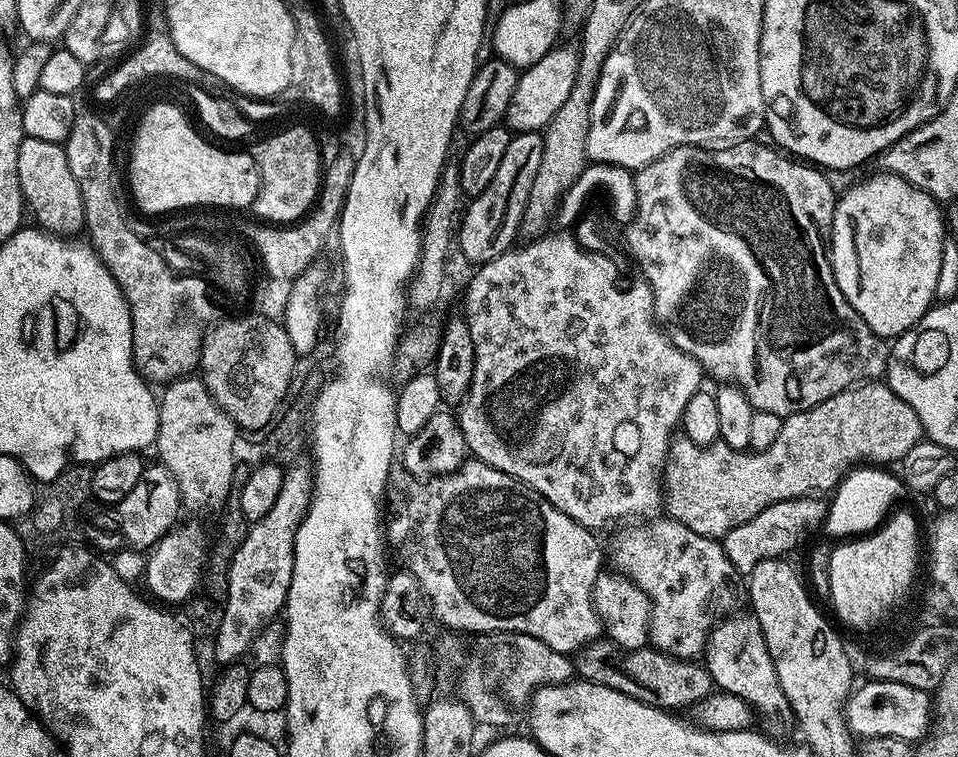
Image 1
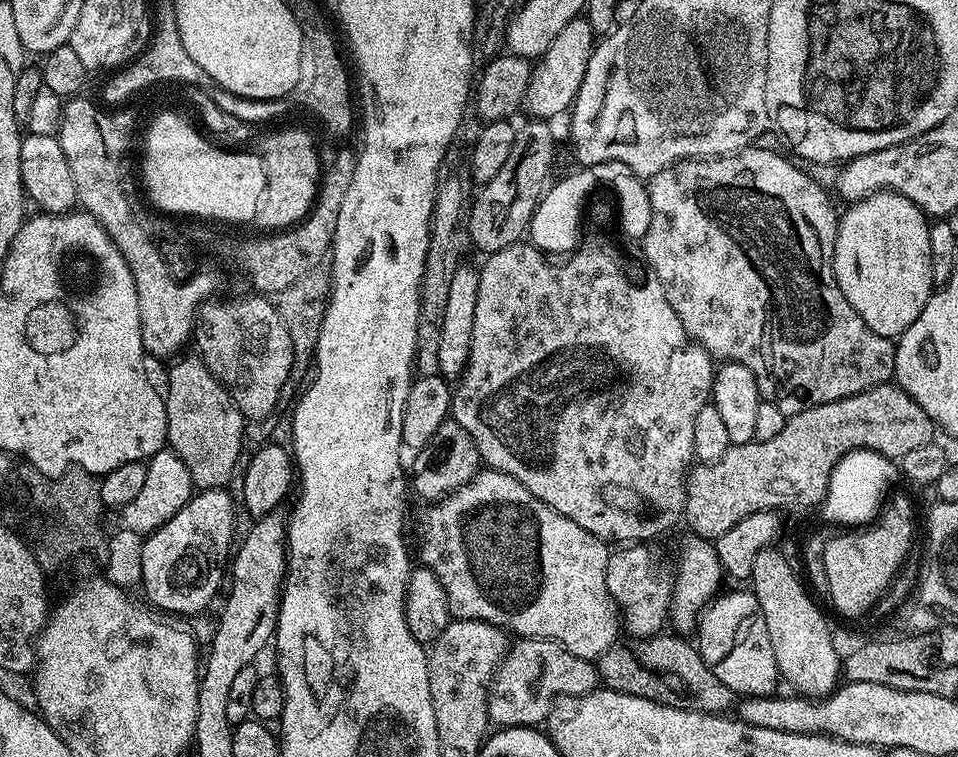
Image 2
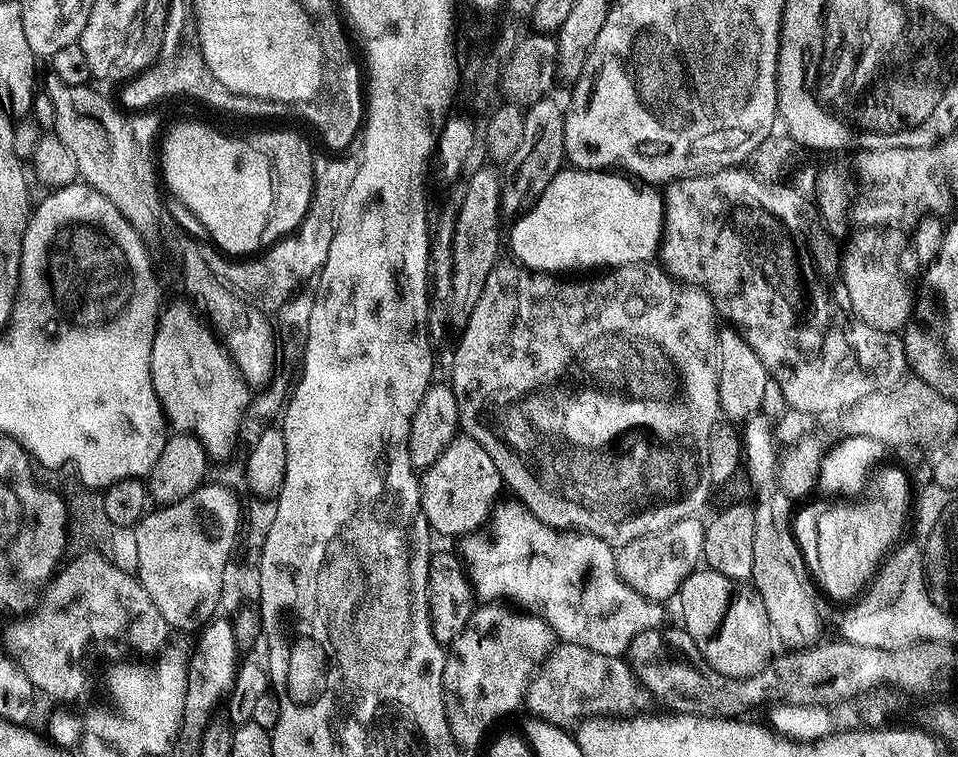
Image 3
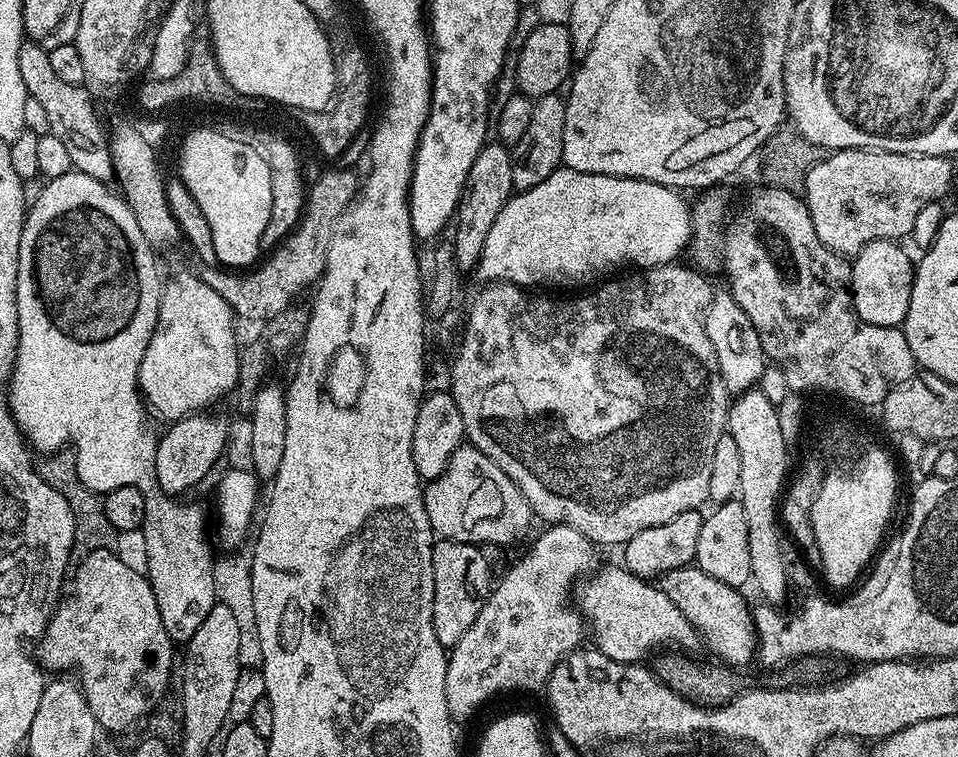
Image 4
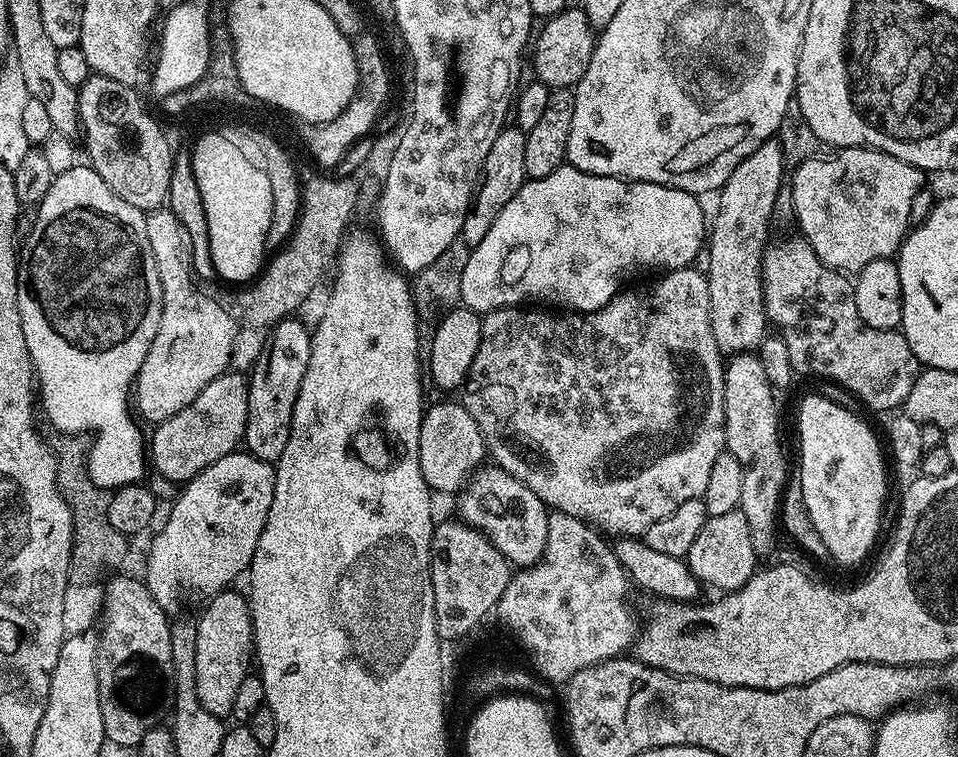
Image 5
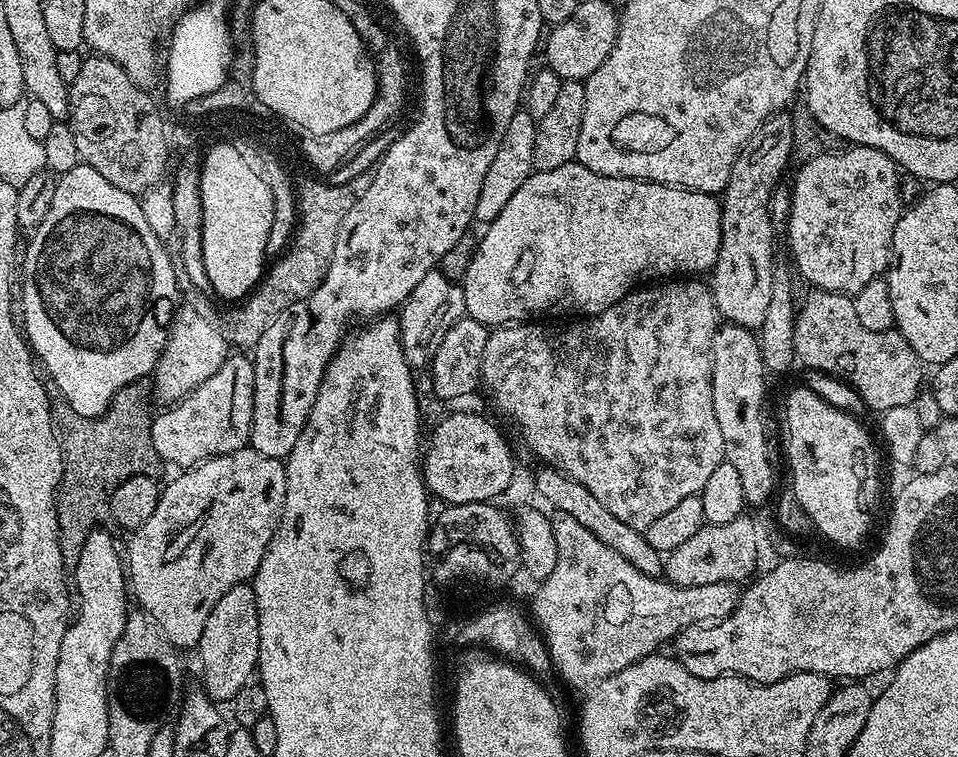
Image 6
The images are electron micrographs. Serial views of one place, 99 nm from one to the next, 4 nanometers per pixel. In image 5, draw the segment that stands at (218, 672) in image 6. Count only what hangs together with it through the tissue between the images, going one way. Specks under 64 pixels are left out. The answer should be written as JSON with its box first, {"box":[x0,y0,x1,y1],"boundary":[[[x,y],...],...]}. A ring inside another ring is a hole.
{"box":[194,590,254,718],"boundary":[[[225,590],[219,592],[218,595],[211,597],[207,601],[208,604],[201,614],[200,620],[195,621],[198,630],[198,651],[194,661],[194,670],[196,671],[196,693],[198,694],[198,702],[202,702],[202,706],[206,706],[206,710],[210,710],[210,714],[221,718],[228,718],[232,715],[232,707],[234,706],[234,694],[238,690],[242,678],[250,675],[250,668],[254,660],[254,641],[252,638],[252,609],[249,601],[240,592],[232,592],[236,590]]]}

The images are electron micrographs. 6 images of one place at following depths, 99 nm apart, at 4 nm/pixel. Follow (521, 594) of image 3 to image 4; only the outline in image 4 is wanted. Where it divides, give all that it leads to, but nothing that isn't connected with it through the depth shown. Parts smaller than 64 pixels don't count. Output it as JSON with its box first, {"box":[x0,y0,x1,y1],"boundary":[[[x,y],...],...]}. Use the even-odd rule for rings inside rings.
{"box":[574,566,698,664],"boundary":[[[623,566],[603,568],[575,585],[574,604],[590,629],[590,636],[596,639],[594,646],[606,654],[606,658],[623,664],[640,664],[657,650],[692,650],[688,648],[698,644],[694,625],[666,598],[659,586]]]}

